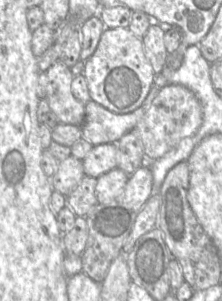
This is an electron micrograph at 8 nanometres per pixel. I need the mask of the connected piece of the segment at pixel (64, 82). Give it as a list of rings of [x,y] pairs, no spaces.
[[[60,61],[47,71],[46,100],[59,124],[82,126],[85,120],[85,105],[72,94],[73,74],[69,67]]]

